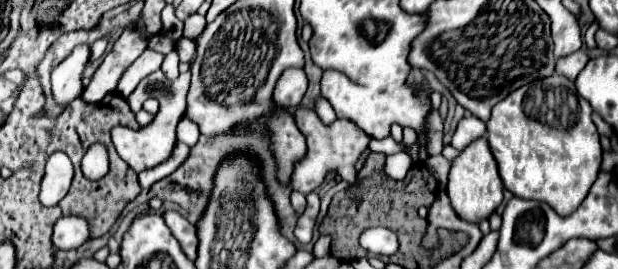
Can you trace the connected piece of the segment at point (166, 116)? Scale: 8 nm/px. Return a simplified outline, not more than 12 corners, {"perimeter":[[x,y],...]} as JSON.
{"perimeter":[[145,78],[127,98],[139,112],[147,98],[161,108],[153,122],[113,134],[121,158],[137,170],[165,162],[185,114],[189,86]]}

